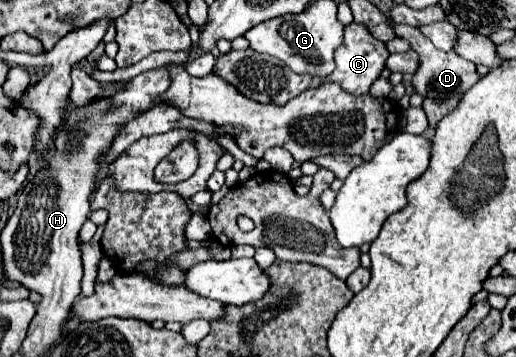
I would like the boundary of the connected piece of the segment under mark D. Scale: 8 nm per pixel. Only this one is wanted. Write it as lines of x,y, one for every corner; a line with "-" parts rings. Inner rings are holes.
394,24
394,30
398,32
400,38
410,42
412,50
416,50
420,54
420,68
414,74
412,84
414,84
414,90
424,96
422,108
424,108
424,112
428,116
430,130
436,130
436,126
442,120
442,116
446,116
448,112
458,108
460,98
464,96
464,92
468,92
468,88
472,88
480,80
480,76
476,72
476,66
470,64
468,60
464,60
462,56
458,56
456,52
436,50
430,44
430,40
426,40
426,36
422,36
422,32
418,28
410,28
406,24

